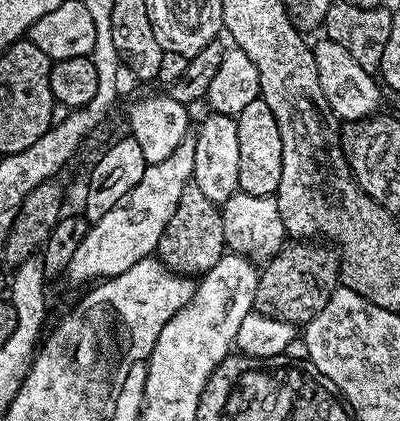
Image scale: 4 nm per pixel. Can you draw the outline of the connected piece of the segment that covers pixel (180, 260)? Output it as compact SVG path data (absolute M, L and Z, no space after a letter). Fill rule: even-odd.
M190 182L182 190L178 206L174 210L174 218L170 218L166 230L162 230L162 238L158 242L156 252L168 269L189 278L209 272L214 262L226 255L220 208L210 202L210 198L206 198L206 194L202 194L196 184Z

